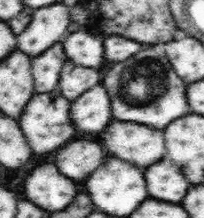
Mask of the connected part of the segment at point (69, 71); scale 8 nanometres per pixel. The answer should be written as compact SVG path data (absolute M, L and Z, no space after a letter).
M67 60L62 67L59 79L58 93L62 93L64 97L70 97L70 99L76 99L84 91L88 91L90 87L100 83L102 77L97 69L74 65Z

